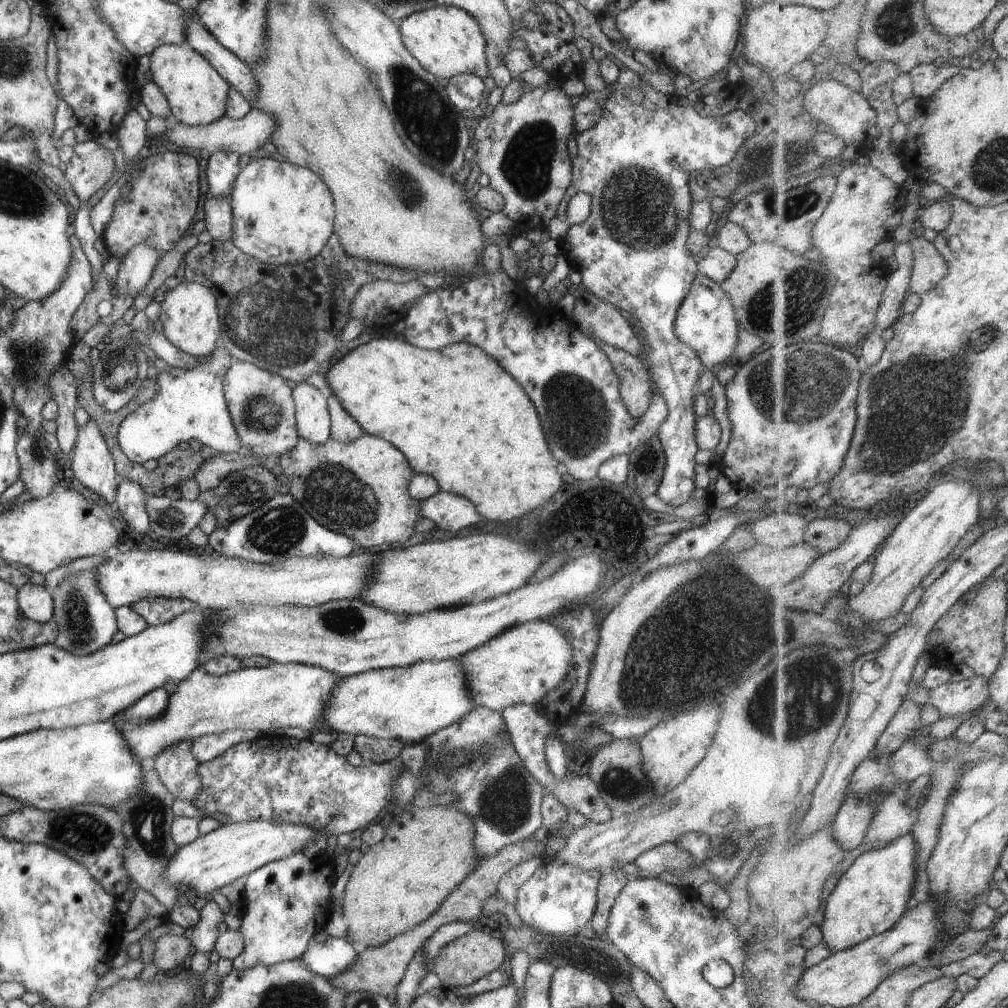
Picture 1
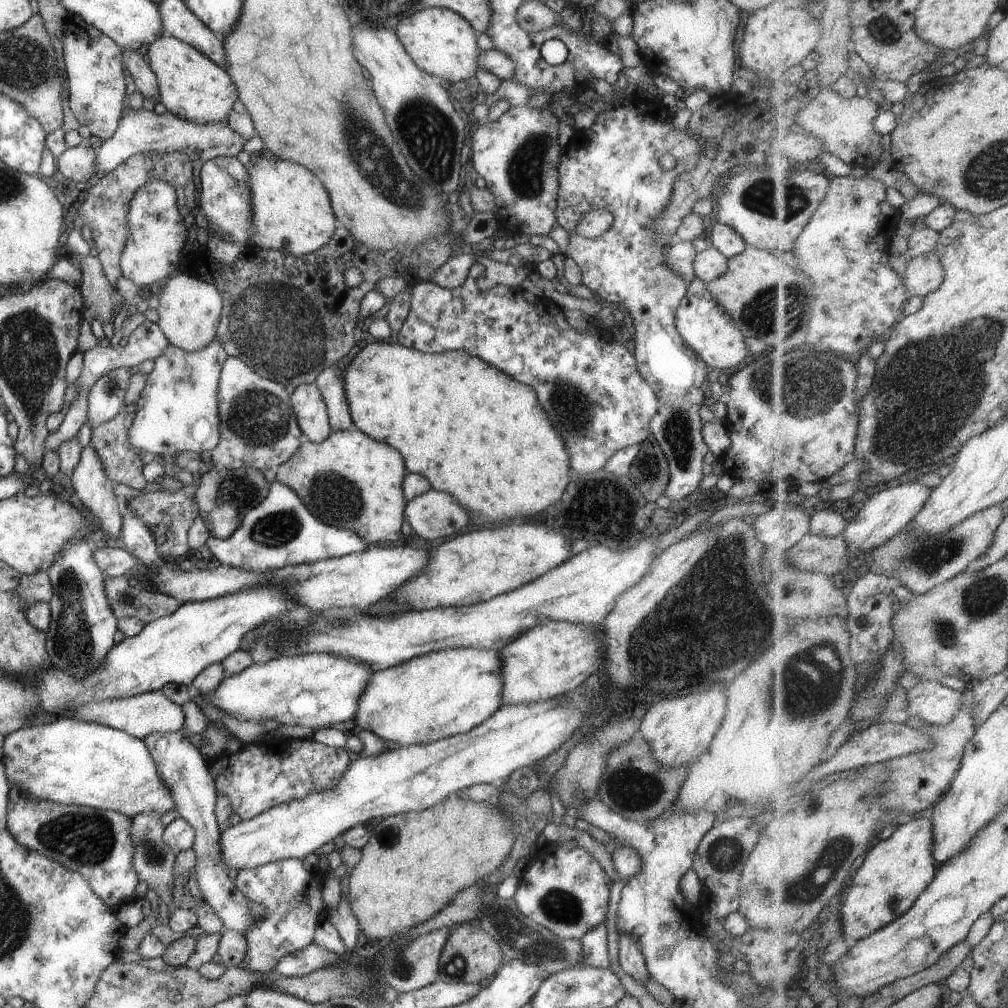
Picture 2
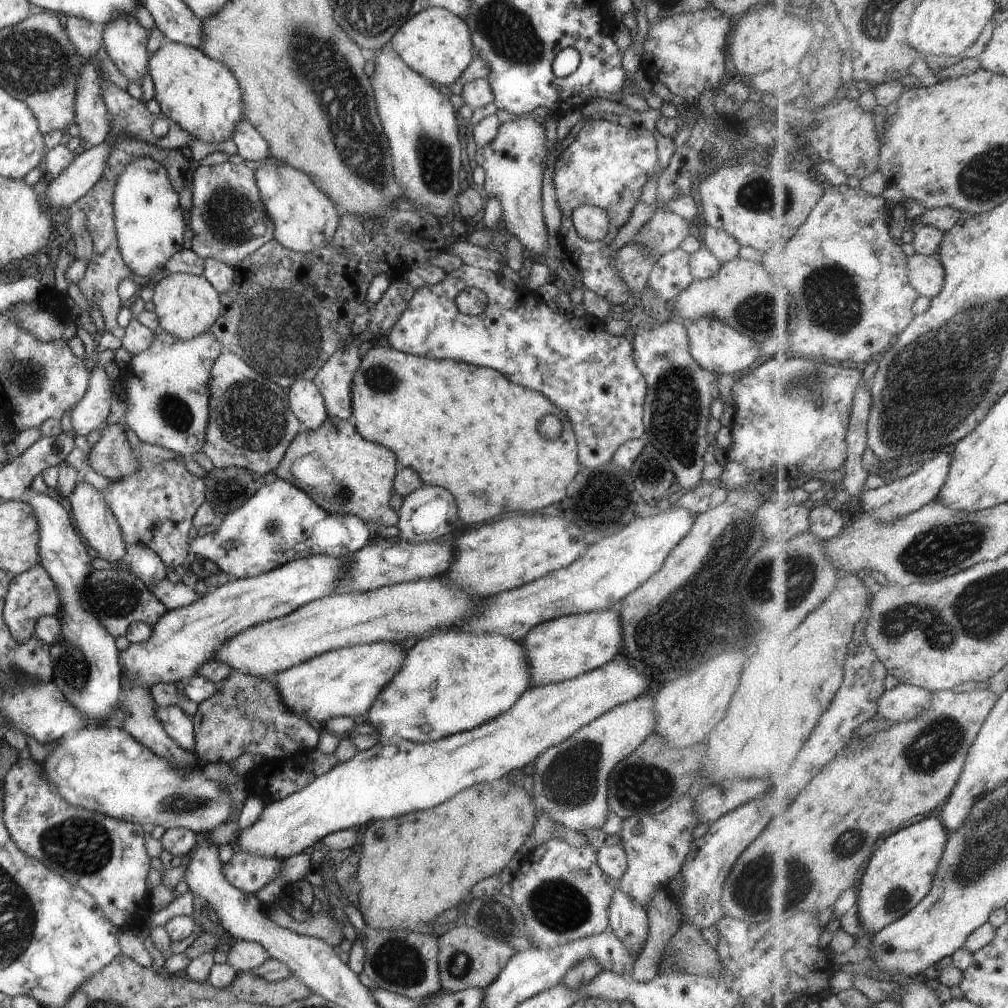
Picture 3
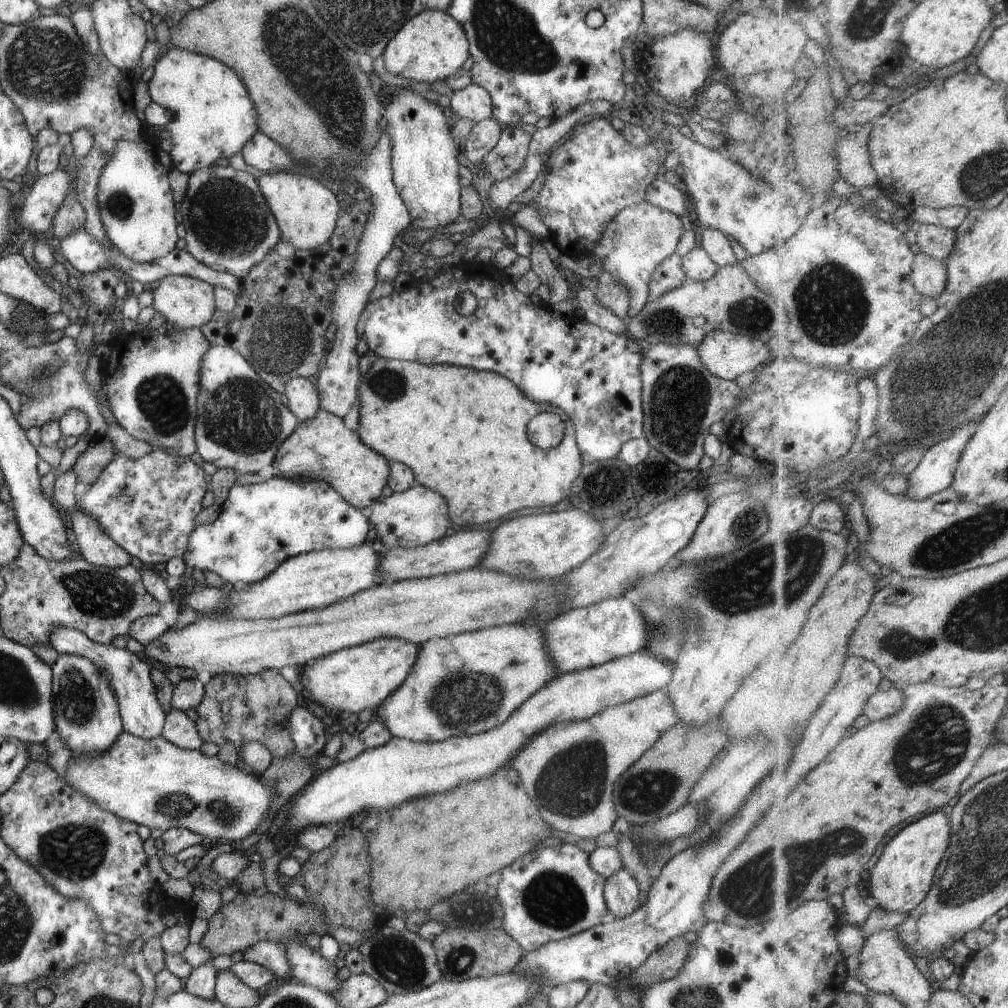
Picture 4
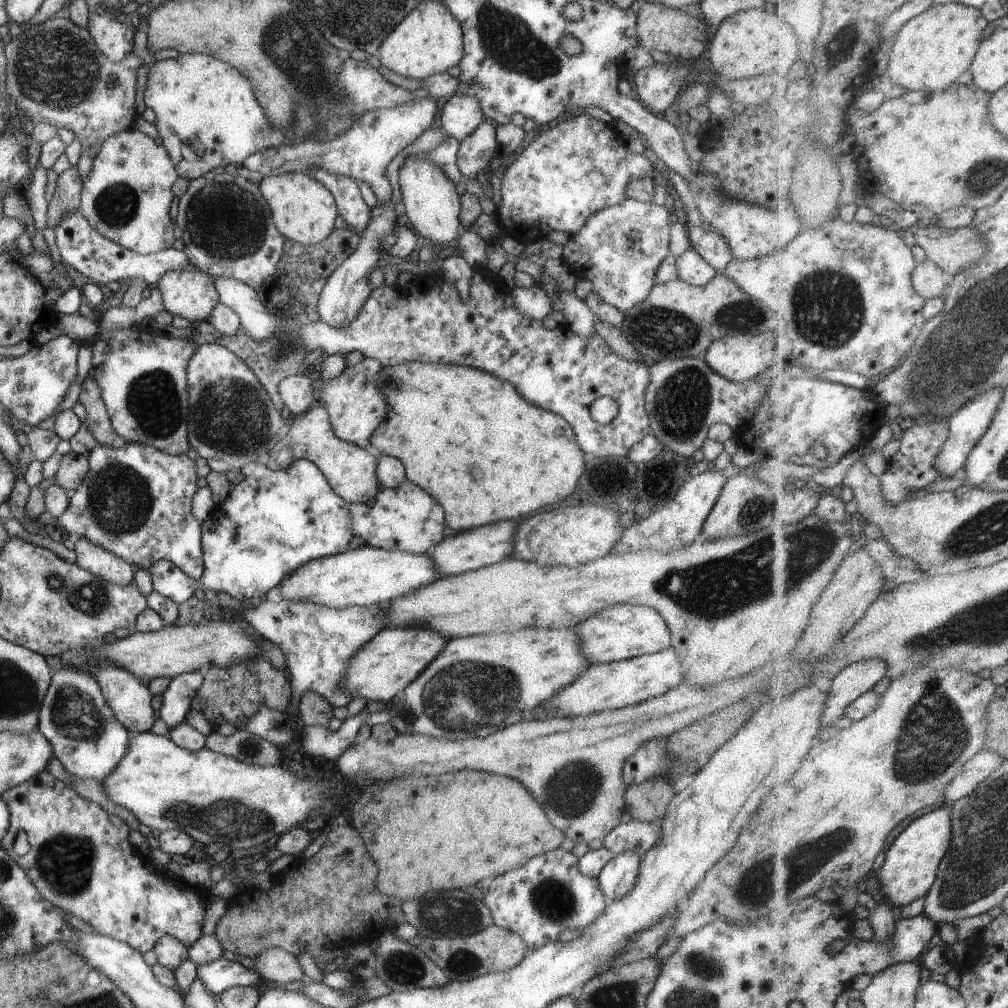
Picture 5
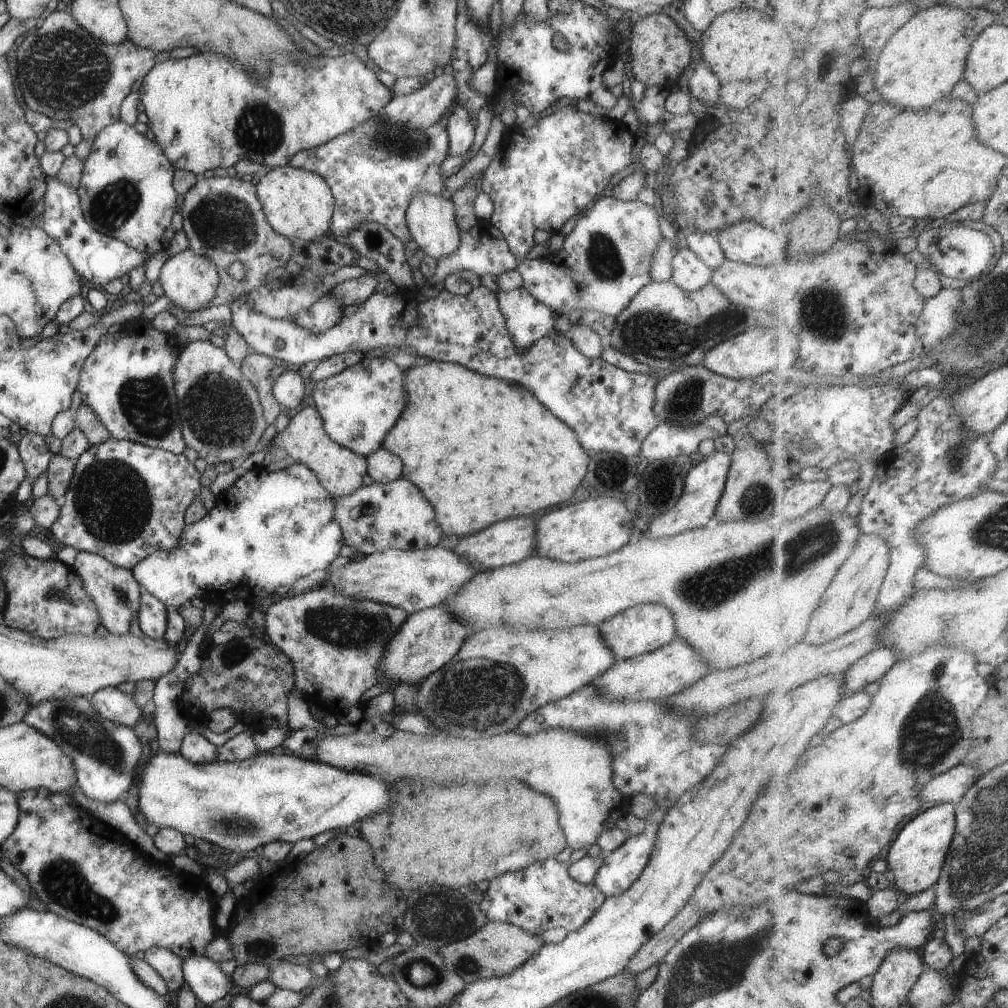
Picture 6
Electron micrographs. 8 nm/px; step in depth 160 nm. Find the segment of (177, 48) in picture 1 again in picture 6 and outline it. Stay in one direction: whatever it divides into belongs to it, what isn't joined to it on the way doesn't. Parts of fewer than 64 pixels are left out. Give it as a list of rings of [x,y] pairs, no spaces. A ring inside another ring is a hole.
[[[209,51],[198,52],[184,59],[172,59],[167,56],[161,56],[156,63],[145,73],[142,78],[142,83],[139,89],[141,109],[144,110],[148,121],[147,126],[154,134],[154,141],[162,148],[165,158],[171,163],[174,169],[190,172],[191,174],[202,175],[205,170],[225,167],[229,170],[238,160],[247,159],[256,163],[261,163],[265,168],[272,169],[287,165],[290,156],[302,150],[309,150],[325,144],[333,137],[348,131],[355,125],[364,123],[367,119],[375,117],[376,114],[391,100],[393,97],[392,90],[385,87],[377,78],[373,70],[359,59],[355,54],[342,54],[336,57],[323,58],[308,58],[305,68],[297,68],[295,62],[290,55],[285,53],[276,53],[271,62],[271,70],[267,74],[265,80],[257,80],[255,74],[251,74],[244,66],[241,66],[237,61],[232,61],[227,57],[210,53]]]

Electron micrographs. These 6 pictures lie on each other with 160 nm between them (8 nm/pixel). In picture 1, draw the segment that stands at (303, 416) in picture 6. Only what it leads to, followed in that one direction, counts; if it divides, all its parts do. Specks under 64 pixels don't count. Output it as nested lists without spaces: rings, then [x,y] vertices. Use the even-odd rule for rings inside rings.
[[[363,432],[348,443],[330,438],[323,444],[317,444],[299,437],[289,450],[281,453],[278,464],[282,470],[280,479],[286,481],[288,492],[303,510],[323,528],[349,537],[358,550],[378,548],[381,544],[386,547],[403,544],[415,533],[415,522],[422,517],[420,501],[412,499],[408,493],[408,484],[415,472],[403,453],[382,438]]]

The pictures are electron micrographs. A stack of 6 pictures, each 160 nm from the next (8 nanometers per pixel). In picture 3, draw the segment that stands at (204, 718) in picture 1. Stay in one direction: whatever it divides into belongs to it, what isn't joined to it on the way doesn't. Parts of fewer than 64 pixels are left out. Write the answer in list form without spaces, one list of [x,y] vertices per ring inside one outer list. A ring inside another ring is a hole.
[[[392,641],[343,647],[277,672],[271,680],[283,704],[293,712],[302,711],[305,719],[316,727],[337,716],[363,720],[377,694],[385,688],[385,684],[389,684],[389,680],[401,667],[405,654],[406,651]]]

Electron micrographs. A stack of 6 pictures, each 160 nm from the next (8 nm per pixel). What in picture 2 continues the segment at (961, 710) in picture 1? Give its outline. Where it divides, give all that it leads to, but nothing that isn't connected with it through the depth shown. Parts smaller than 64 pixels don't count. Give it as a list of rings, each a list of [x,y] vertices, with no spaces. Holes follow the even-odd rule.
[[[923,681],[907,690],[909,716],[917,716],[929,725],[948,725],[964,707],[964,691],[942,686],[937,681]]]

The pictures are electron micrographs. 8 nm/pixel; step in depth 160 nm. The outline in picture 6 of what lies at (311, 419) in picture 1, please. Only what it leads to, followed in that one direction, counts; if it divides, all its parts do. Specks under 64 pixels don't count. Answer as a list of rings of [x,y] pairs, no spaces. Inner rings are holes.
[[[290,366],[273,381],[272,396],[284,410],[293,410],[299,406],[305,394],[303,379],[304,374],[297,372],[296,367]]]

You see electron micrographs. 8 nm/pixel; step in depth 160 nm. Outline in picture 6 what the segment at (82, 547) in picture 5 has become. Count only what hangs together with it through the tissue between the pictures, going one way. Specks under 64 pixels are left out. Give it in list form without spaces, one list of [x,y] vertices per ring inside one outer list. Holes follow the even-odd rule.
[[[79,551],[70,568],[81,578],[85,592],[95,603],[100,624],[112,635],[126,635],[129,633],[129,623],[133,617],[136,618],[140,597],[140,586],[131,570],[116,567],[105,557],[87,551]]]

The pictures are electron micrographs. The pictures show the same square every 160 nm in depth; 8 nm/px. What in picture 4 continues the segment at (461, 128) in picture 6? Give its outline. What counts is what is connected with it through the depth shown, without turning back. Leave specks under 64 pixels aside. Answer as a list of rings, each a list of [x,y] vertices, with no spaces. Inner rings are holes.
[[[469,83],[465,88],[454,92],[450,98],[450,114],[455,120],[468,118],[473,123],[492,118],[490,94],[477,83]]]

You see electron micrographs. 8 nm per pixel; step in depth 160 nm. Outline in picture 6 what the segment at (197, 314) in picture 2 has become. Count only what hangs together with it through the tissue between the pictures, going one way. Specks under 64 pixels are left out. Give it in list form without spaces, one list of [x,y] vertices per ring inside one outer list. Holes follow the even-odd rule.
[[[189,248],[169,257],[160,267],[158,275],[158,282],[163,289],[163,294],[173,305],[190,313],[200,311],[208,306],[209,301],[215,296],[218,281],[214,264],[204,255],[196,255]]]

